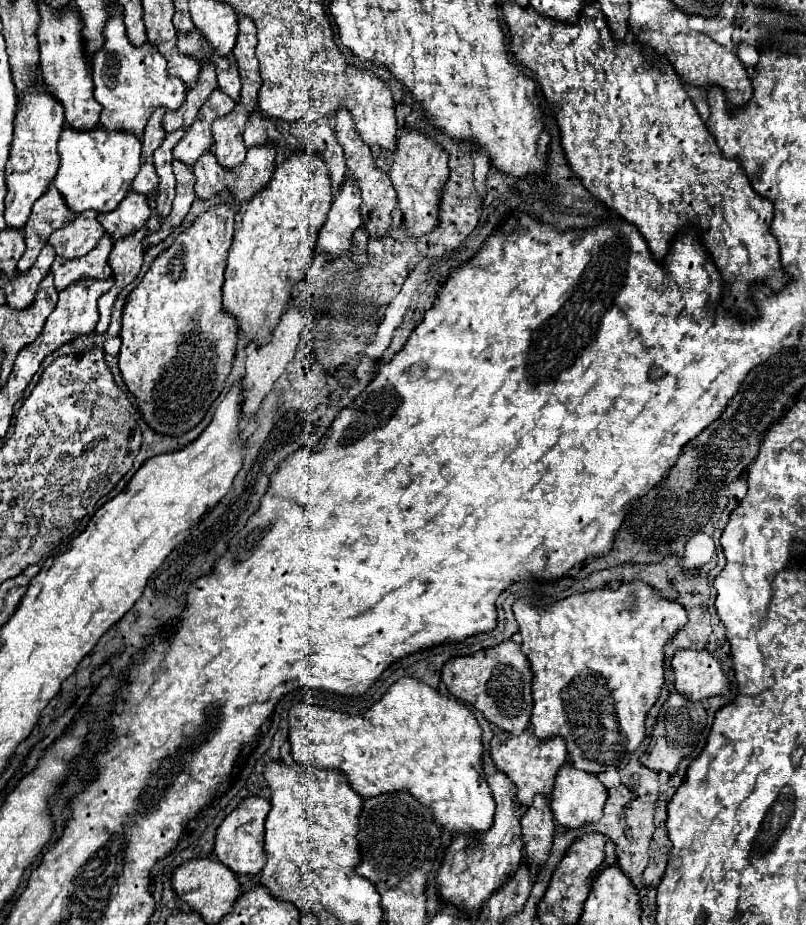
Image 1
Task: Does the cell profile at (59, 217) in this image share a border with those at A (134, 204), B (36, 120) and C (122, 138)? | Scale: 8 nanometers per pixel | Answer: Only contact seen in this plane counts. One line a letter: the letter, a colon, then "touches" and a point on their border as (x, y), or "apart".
A: apart
B: touches (33, 205)
C: touches (64, 200)

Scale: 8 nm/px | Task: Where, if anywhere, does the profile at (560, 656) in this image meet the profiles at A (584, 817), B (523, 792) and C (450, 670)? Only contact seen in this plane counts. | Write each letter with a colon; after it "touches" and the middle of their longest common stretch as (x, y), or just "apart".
A: touches (582, 770)
B: touches (550, 738)
C: touches (531, 685)

